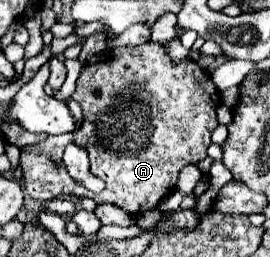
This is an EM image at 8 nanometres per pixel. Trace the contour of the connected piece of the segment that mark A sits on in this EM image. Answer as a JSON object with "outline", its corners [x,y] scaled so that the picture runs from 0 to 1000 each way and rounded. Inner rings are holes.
{"outline":[[[537,163],[500,187],[433,187],[426,218],[396,241],[330,249],[300,272],[270,389],[285,389],[307,420],[307,498],[270,518],[185,525],[122,568],[78,576],[93,747],[152,786],[196,778],[226,755],[322,763],[344,770],[359,794],[419,794],[478,833],[530,833],[544,817],[581,809],[581,794],[641,747],[678,646],[737,630],[767,607],[767,576],[781,560],[781,506],[811,490],[804,412],[819,405],[819,381],[804,366],[811,358],[781,296],[730,241],[678,233],[648,249],[604,195],[604,179],[581,163]],[[352,358],[367,358],[374,381],[352,381]],[[263,553],[307,568],[330,591],[337,669],[381,693],[396,716],[374,755],[344,755],[315,739],[293,708],[263,700],[226,630],[241,572]]]}

